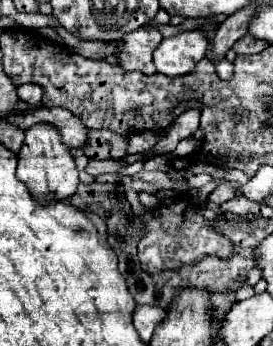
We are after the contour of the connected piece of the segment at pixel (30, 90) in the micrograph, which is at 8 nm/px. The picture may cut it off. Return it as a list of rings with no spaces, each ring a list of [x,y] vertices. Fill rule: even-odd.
[[[25,83],[25,85],[21,85],[21,87],[17,89],[17,93],[19,93],[19,99],[21,99],[21,101],[31,103],[31,105],[37,105],[37,103],[41,103],[43,87],[37,87],[35,83],[33,83],[33,85],[31,85],[31,83]]]

